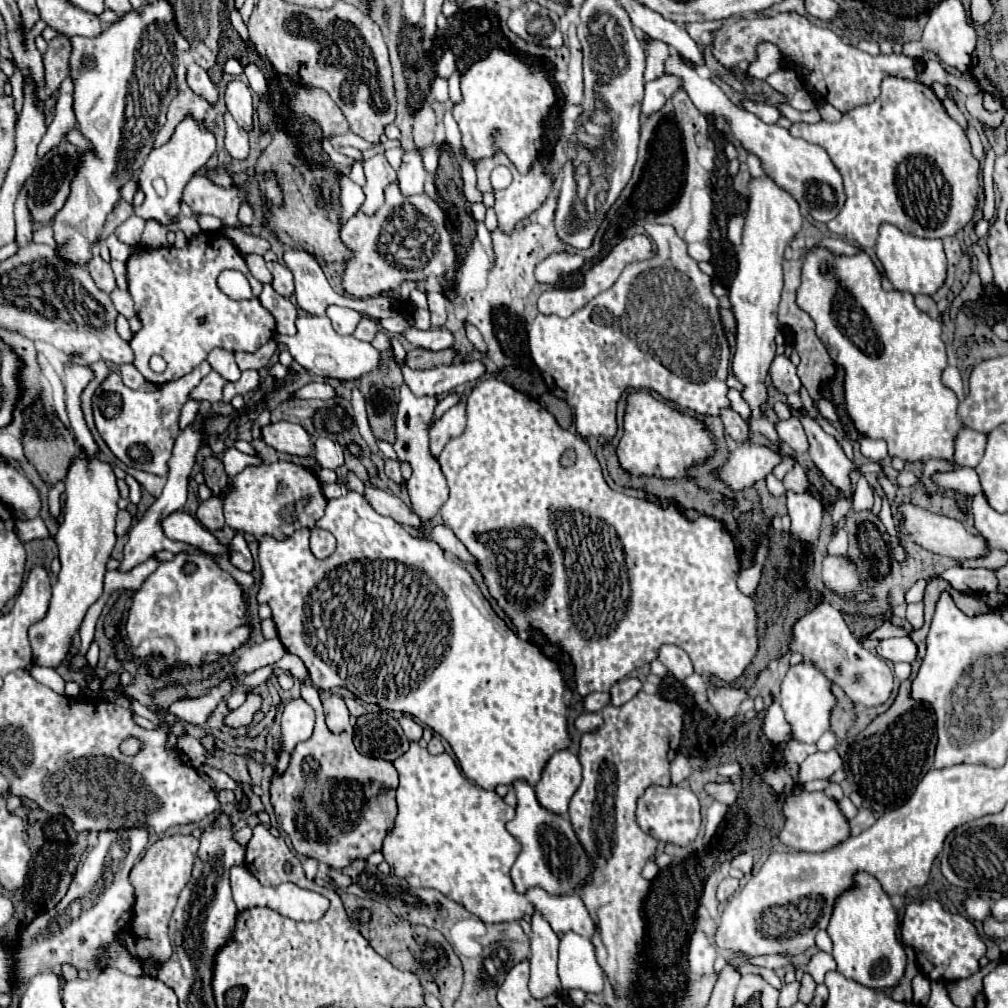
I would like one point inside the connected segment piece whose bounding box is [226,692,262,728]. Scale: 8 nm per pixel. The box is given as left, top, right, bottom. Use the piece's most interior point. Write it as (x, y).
(243, 716)

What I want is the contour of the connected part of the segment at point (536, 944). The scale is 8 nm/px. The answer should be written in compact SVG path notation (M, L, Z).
M532 914L532 936L530 936L530 992L534 998L548 994L560 994L562 986L556 974L558 962L558 936L550 924L540 916Z

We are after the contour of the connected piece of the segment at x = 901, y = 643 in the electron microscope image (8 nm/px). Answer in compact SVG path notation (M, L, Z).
M908 636L888 638L878 642L876 652L890 662L912 662L916 658L916 644Z

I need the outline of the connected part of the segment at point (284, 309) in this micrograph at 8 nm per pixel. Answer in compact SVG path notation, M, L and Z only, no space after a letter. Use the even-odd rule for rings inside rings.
M264 284L264 290L260 294L260 302L272 312L272 316L276 318L276 332L278 334L296 334L296 316L298 316L298 310L296 306L274 292L274 288L270 284Z

